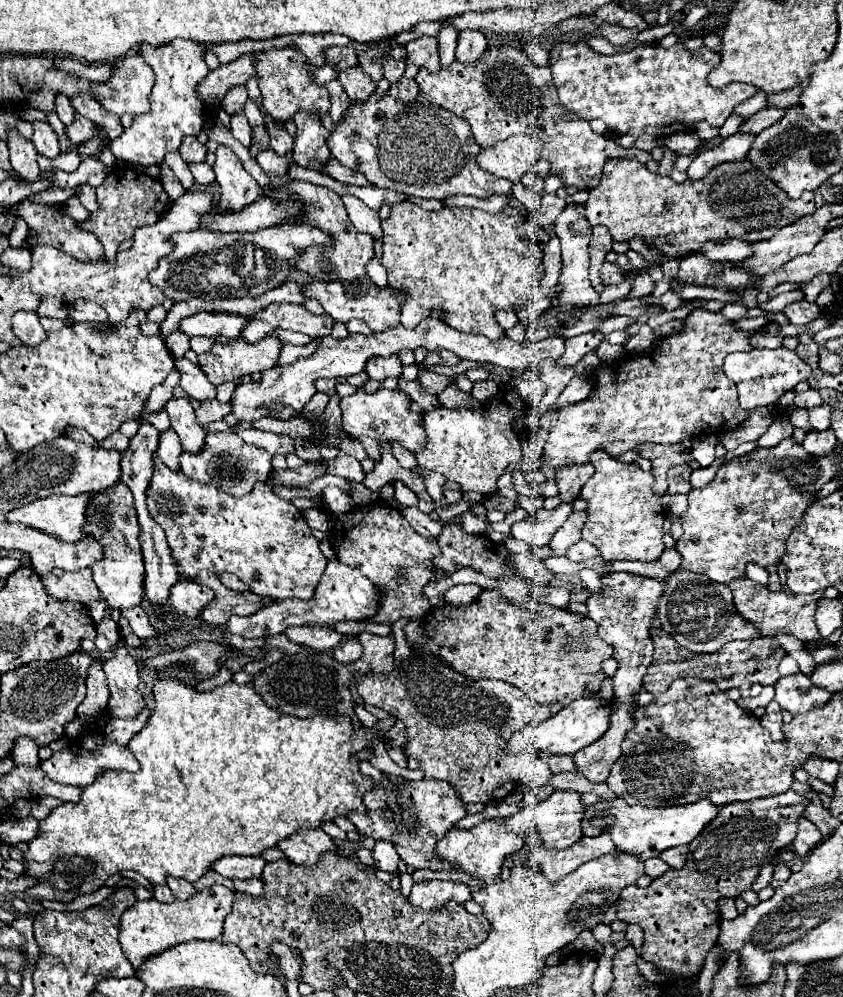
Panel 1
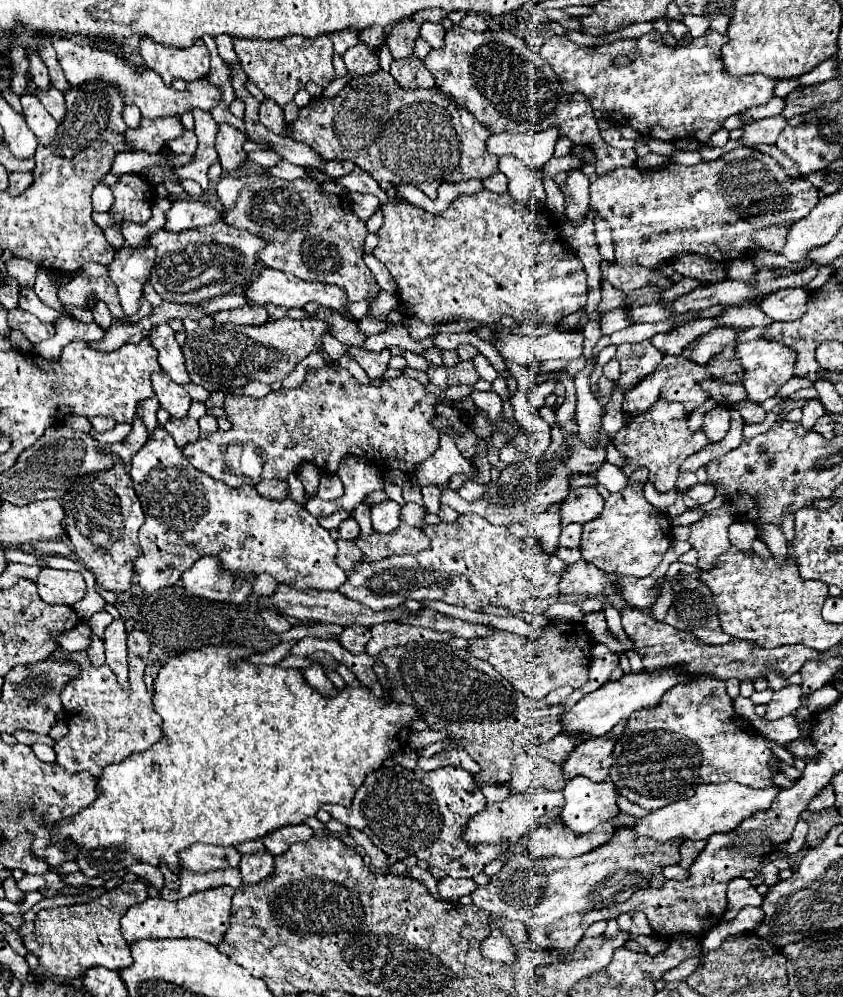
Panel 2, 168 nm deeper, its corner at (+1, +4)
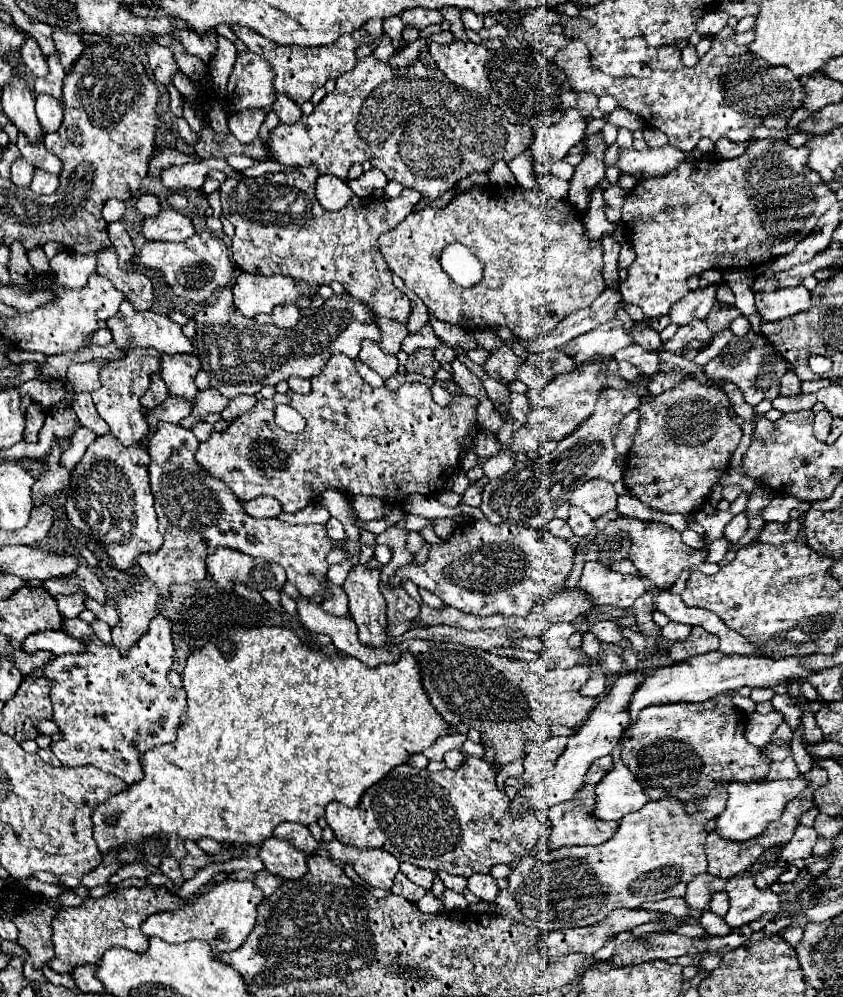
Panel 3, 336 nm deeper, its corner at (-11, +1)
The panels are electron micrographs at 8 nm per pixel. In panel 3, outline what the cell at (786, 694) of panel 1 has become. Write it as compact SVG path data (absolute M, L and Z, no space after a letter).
M772 711L768 715L752 713L748 715L748 721L746 721L746 739L752 745L764 747L770 743L772 733L780 727L782 721L784 721L784 715L780 711Z

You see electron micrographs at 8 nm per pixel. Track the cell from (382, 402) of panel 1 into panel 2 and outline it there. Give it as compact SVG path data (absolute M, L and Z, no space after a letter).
M332 362L330 366L324 364L308 372L306 382L300 388L282 388L280 392L270 392L264 398L228 394L222 408L226 410L226 418L232 422L232 430L200 434L196 442L184 446L184 456L194 468L222 480L230 488L246 484L254 486L260 480L286 480L288 474L296 472L304 462L312 462L326 474L336 474L346 456L358 456L368 462L376 462L380 470L400 470L408 476L438 450L438 432L432 428L436 404L436 396L426 392L420 382L408 376L392 378L380 386L362 386L348 370L340 368L338 362Z

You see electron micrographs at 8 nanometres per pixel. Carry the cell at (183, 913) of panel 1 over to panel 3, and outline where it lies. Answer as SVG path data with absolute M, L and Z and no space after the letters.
M222 881L214 885L204 897L198 901L184 905L174 911L154 913L142 923L142 933L146 937L160 937L168 943L184 943L192 939L206 941L214 951L234 951L240 947L250 935L256 923L256 907L264 899L252 881Z

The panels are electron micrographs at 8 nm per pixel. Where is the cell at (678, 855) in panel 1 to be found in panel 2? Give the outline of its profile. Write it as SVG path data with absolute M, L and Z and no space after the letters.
M686 840L682 846L680 846L680 854L682 854L682 862L680 866L682 868L690 868L692 862L696 860L696 856L704 850L704 840L702 842L692 842L692 840Z

